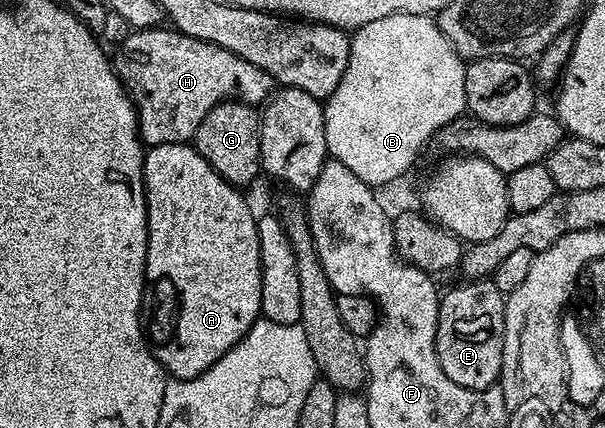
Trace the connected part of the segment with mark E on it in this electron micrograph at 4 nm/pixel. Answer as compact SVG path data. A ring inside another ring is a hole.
M462 280L459 286L441 295L438 303L438 323L436 324L436 356L444 376L460 388L483 390L495 385L502 376L504 360L504 316L506 315L505 297L492 280Z

